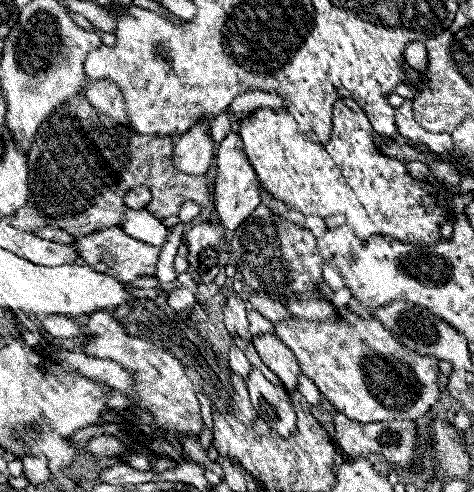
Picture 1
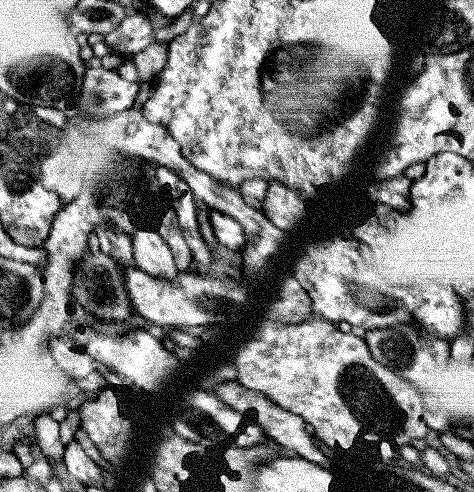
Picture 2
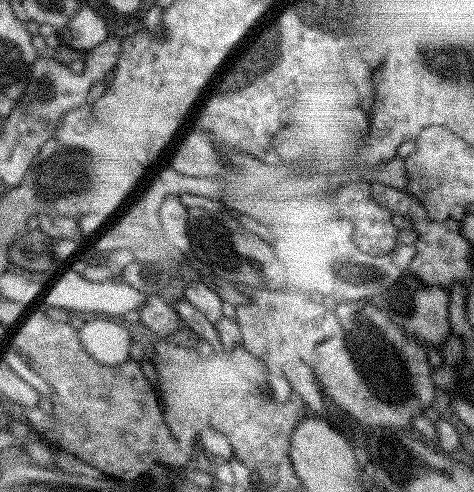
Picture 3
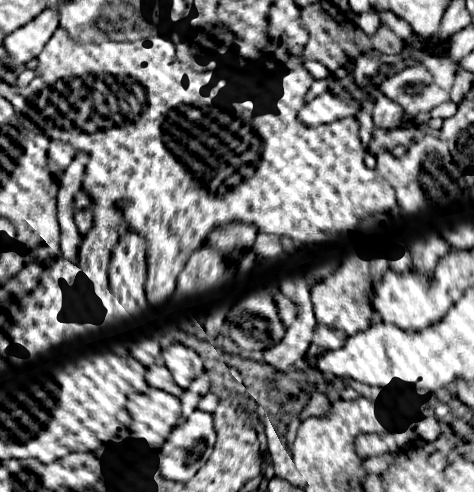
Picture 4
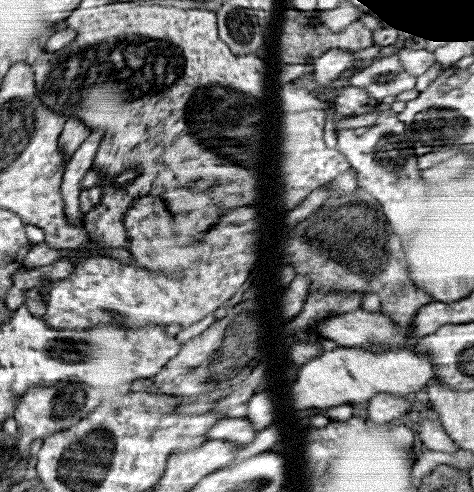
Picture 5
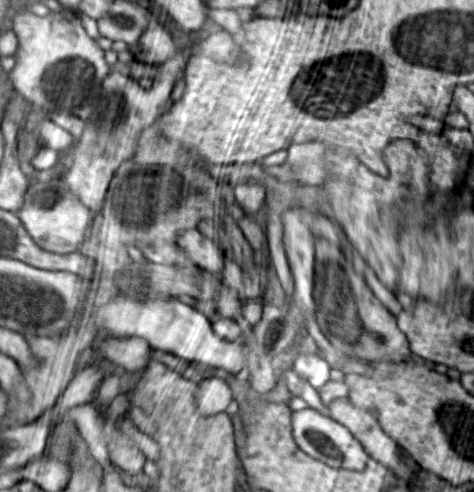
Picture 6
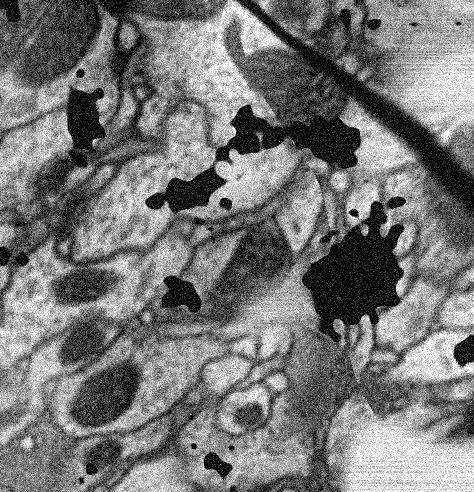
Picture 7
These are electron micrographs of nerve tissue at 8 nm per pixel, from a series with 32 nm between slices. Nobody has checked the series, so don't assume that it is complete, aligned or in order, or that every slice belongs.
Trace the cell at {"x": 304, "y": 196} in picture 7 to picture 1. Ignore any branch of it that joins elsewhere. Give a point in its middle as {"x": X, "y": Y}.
{"x": 238, "y": 197}

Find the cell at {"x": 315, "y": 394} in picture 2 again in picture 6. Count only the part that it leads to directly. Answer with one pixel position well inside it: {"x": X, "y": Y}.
{"x": 455, "y": 435}

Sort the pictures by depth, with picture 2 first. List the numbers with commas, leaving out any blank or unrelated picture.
2, 3, 6, 5, 4, 7, 1

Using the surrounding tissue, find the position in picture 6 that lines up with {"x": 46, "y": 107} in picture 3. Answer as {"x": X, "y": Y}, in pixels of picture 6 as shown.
{"x": 117, "y": 127}

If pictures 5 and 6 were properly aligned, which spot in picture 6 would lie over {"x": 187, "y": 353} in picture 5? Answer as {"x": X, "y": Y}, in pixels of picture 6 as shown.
{"x": 389, "y": 324}

